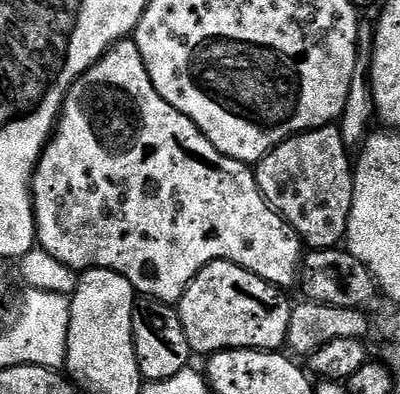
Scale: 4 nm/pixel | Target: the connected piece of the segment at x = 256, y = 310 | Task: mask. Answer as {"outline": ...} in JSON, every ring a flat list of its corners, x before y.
{"outline":[[210,262,194,280,187,285,187,291,177,303,181,324,185,328,185,340,189,340,196,355,210,356,223,350,273,350,278,351,286,343,289,332,289,316,292,299,286,298,278,286,261,280,253,272,232,262]]}

